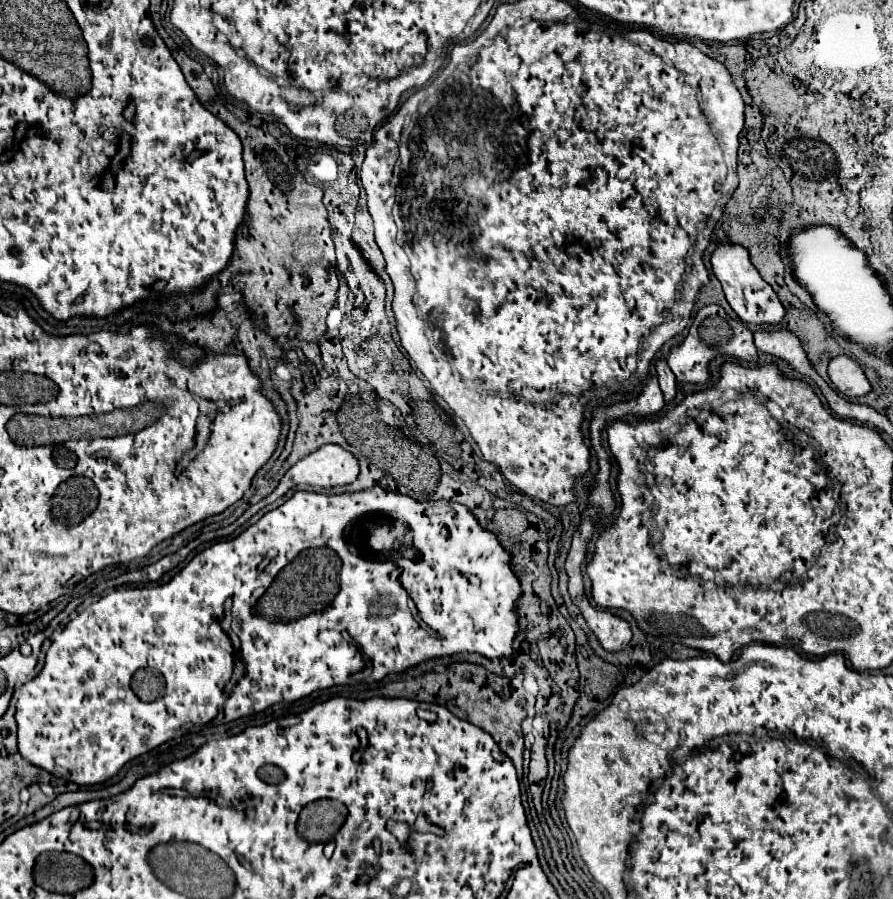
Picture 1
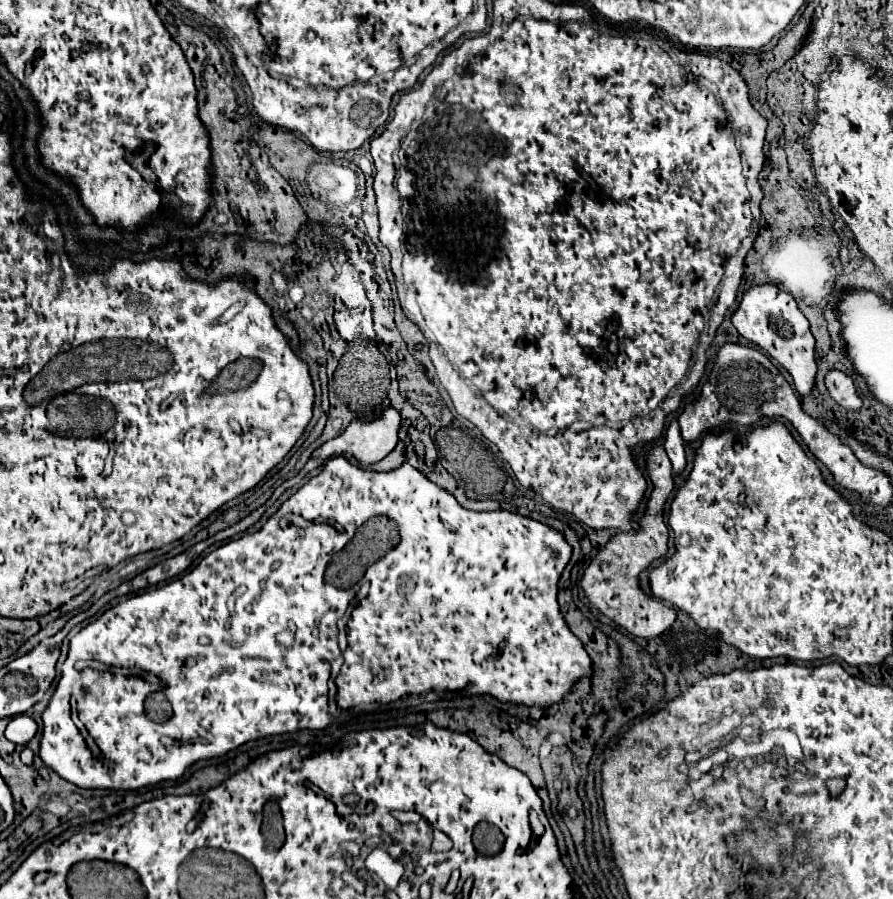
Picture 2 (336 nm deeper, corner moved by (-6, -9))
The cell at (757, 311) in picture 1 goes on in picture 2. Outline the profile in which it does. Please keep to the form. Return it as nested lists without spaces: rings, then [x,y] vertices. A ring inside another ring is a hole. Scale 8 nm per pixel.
[[[772,284],[750,288],[744,294],[738,310],[734,312],[732,324],[736,326],[740,336],[762,348],[768,356],[778,360],[790,372],[790,376],[794,378],[796,392],[800,396],[812,394],[816,370],[818,370],[814,356],[814,336],[810,332],[810,324],[806,316],[800,312],[796,300],[790,294],[778,290]]]

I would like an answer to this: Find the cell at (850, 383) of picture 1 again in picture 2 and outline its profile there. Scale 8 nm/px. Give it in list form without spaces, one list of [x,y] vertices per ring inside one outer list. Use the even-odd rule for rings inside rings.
[[[830,370],[824,380],[826,380],[826,388],[828,388],[830,396],[840,406],[844,406],[846,410],[858,410],[862,406],[862,400],[856,394],[856,388],[854,388],[854,382],[850,376],[846,376],[840,370]]]

